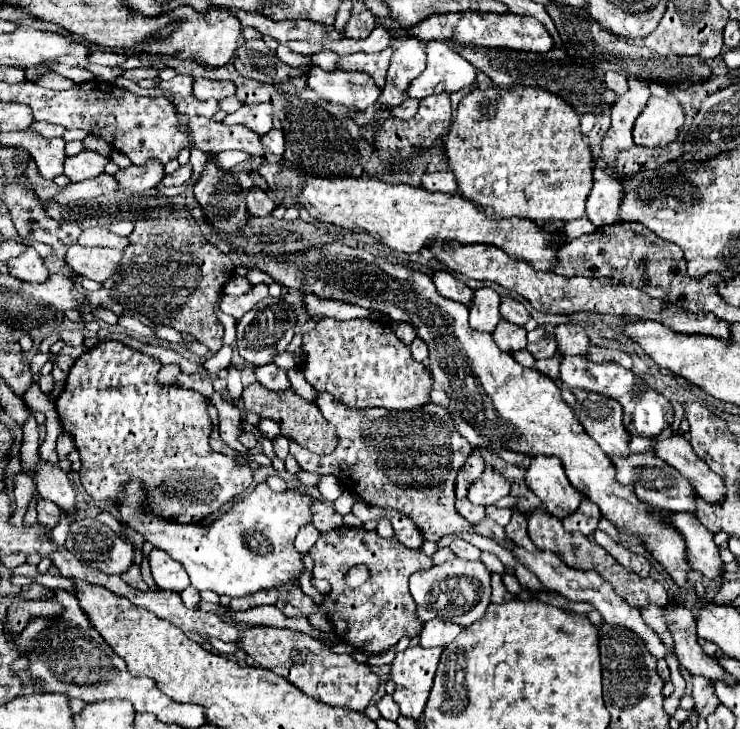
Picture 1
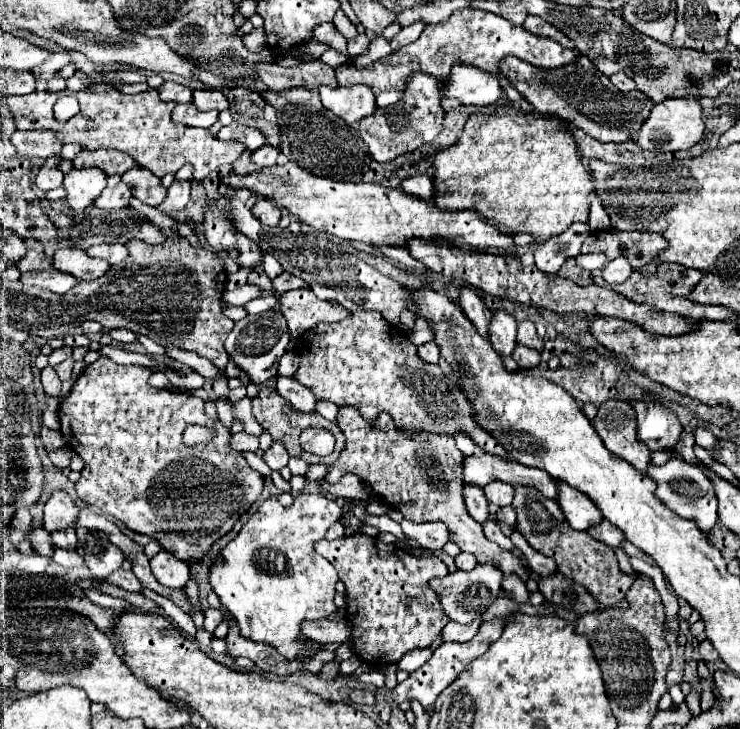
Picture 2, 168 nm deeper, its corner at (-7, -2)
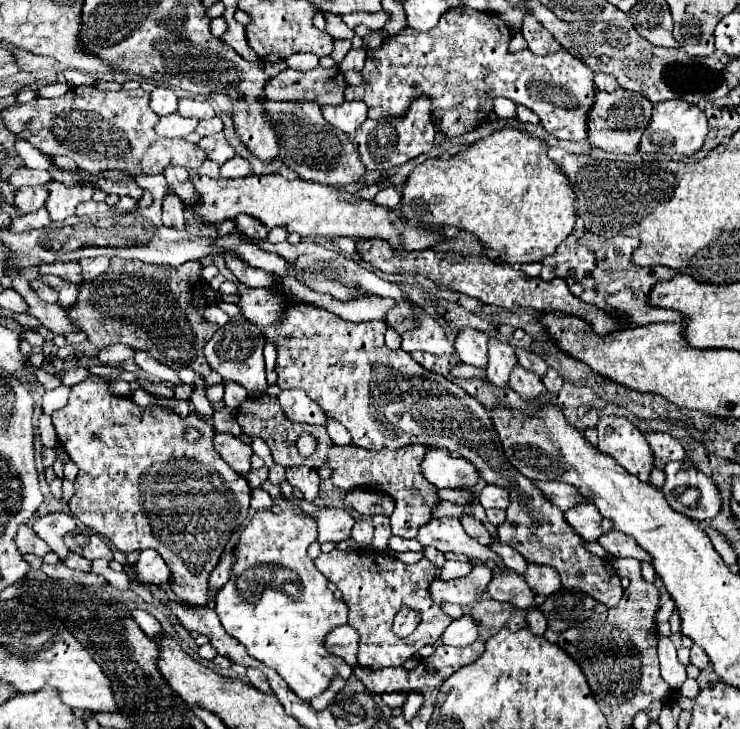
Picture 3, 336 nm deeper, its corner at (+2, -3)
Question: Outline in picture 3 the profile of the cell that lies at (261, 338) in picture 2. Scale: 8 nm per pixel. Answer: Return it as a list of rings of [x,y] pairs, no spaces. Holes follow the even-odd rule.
[[[230,318],[228,324],[218,328],[212,340],[204,346],[204,354],[210,368],[216,370],[224,380],[238,382],[248,390],[248,396],[256,396],[256,394],[266,394],[268,390],[262,348],[264,348],[264,338],[256,326],[238,318]]]

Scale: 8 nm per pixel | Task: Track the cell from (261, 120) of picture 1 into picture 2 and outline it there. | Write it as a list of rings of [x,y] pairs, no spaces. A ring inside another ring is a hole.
[[[231,123],[227,127],[221,127],[217,137],[221,141],[231,141],[231,139],[241,141],[249,151],[255,151],[255,149],[259,149],[265,143],[265,135],[257,127],[239,125],[239,123]]]

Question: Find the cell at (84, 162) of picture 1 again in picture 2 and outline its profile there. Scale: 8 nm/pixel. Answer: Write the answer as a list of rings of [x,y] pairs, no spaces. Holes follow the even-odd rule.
[[[99,167],[71,169],[63,181],[63,187],[67,191],[67,203],[75,213],[83,213],[83,209],[101,195],[105,185],[107,175]]]

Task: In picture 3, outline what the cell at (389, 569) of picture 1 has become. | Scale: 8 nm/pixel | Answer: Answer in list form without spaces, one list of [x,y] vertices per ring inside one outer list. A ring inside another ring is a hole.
[[[332,550],[328,554],[320,554],[314,560],[316,568],[334,582],[342,592],[342,600],[350,608],[348,624],[360,634],[360,650],[358,664],[366,668],[388,668],[402,666],[410,656],[414,656],[422,646],[436,644],[448,624],[454,620],[440,610],[440,606],[432,600],[428,588],[436,578],[436,568],[430,560],[422,558],[416,564],[404,564],[390,554],[382,554],[376,550],[358,550],[352,554]],[[400,606],[410,606],[420,612],[422,622],[408,638],[398,638],[392,632],[392,620]]]

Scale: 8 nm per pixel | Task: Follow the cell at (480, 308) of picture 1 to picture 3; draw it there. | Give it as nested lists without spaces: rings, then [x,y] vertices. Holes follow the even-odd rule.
[[[490,338],[490,350],[488,350],[488,368],[486,368],[486,378],[498,388],[506,388],[510,380],[510,372],[518,364],[514,348],[506,342]]]

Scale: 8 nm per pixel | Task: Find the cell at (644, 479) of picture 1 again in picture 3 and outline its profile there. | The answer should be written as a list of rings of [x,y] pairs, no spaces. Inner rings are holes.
[[[668,462],[664,472],[666,484],[662,492],[676,512],[704,522],[722,510],[720,490],[704,472],[686,462]]]

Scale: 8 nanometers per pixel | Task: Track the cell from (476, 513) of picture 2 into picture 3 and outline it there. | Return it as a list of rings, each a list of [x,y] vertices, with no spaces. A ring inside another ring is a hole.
[[[464,514],[462,518],[460,518],[460,522],[462,522],[462,526],[464,526],[464,530],[466,530],[466,534],[470,536],[470,538],[474,538],[474,540],[478,540],[480,544],[484,544],[484,546],[488,546],[494,538],[488,534],[488,530],[484,528],[484,524],[482,522],[478,522],[476,518],[472,518],[472,516],[468,516],[468,514]]]

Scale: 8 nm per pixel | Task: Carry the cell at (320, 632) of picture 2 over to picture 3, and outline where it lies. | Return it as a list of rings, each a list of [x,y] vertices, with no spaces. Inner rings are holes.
[[[344,624],[344,626],[338,626],[336,630],[330,632],[328,640],[326,640],[326,650],[332,652],[332,654],[338,654],[338,656],[344,656],[346,662],[352,666],[352,668],[358,668],[358,632],[352,630],[352,626]]]

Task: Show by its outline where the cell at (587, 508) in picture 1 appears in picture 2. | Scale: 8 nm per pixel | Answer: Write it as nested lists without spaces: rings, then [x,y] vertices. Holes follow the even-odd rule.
[[[603,519],[599,525],[589,527],[589,529],[587,529],[587,533],[589,533],[593,539],[597,539],[597,541],[601,541],[601,543],[609,545],[609,547],[619,547],[619,545],[621,545],[621,541],[625,539],[625,537],[623,537],[623,533],[621,533],[615,525],[611,525],[607,519]]]

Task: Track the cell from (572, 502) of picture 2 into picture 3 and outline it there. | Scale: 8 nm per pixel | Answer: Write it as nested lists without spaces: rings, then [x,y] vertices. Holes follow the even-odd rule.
[[[576,506],[576,510],[564,512],[568,524],[582,536],[584,542],[596,542],[602,534],[612,530],[612,520],[604,518],[596,506]]]

